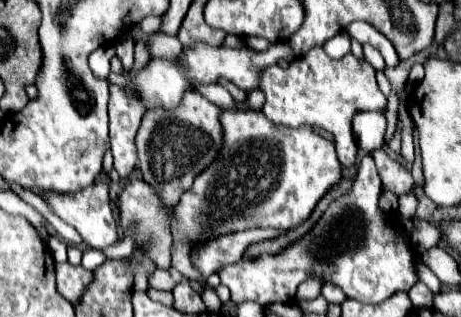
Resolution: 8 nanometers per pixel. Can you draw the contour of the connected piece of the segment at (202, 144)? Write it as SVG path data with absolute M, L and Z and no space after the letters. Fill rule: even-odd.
M193 89L185 91L181 103L173 109L155 107L145 111L141 127L135 137L139 153L139 169L143 173L143 181L155 189L165 209L175 207L181 193L191 187L199 171L209 167L215 155L219 153L219 147L223 143L219 113L221 113L219 107L203 99Z

